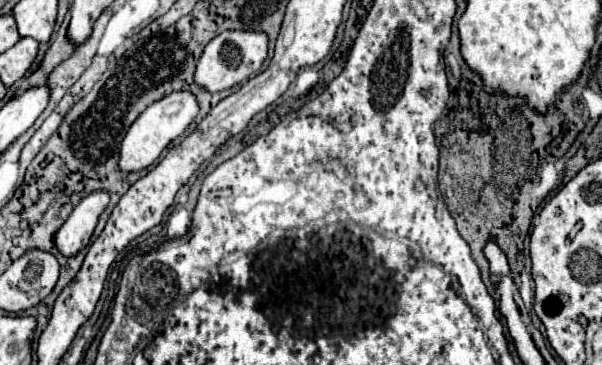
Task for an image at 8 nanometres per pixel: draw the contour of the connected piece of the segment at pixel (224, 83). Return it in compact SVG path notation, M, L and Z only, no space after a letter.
M224 31L220 35L216 35L204 49L196 73L194 73L194 83L204 87L208 93L218 93L224 89L230 89L246 79L252 77L252 73L256 73L266 55L268 55L268 37L266 33L260 31Z

